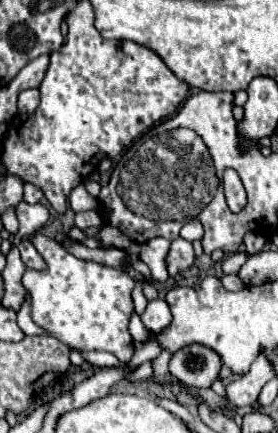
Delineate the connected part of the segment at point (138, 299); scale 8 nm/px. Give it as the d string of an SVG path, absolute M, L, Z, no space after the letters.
M143 278L143 280L139 280L137 282L137 286L135 286L135 290L133 290L133 304L135 304L135 312L137 314L141 314L143 310L145 310L145 306L147 306L147 298L143 296L143 286L145 284L149 284L149 280L147 278Z

